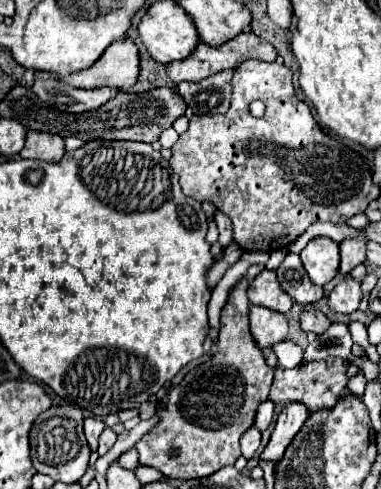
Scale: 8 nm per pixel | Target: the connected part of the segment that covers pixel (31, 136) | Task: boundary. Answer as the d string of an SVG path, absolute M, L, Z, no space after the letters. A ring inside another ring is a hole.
M26 132L26 144L20 158L38 158L46 162L58 162L64 154L64 140L46 132Z

